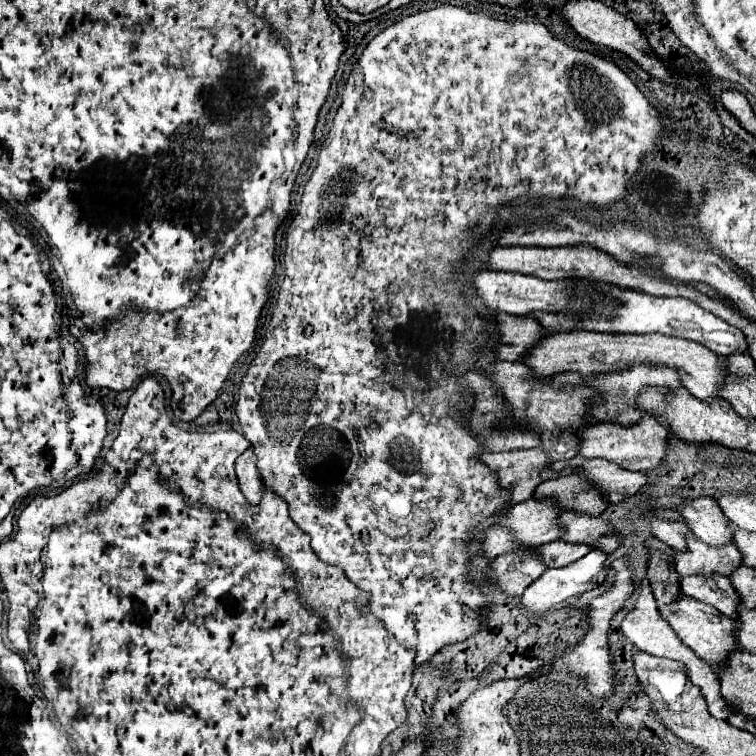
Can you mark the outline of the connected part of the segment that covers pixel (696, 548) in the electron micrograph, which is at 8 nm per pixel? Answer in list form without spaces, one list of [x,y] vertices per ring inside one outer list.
[[[689,537],[687,551],[675,551],[675,569],[679,575],[701,575],[713,577],[715,573],[731,577],[731,573],[741,565],[741,553],[735,545],[725,545],[711,549],[707,543]]]

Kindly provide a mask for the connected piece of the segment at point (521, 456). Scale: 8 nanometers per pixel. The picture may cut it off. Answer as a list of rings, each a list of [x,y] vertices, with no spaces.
[[[515,449],[515,451],[507,451],[507,453],[483,453],[481,459],[497,473],[499,477],[499,483],[503,487],[509,487],[509,485],[515,485],[511,489],[511,499],[509,503],[521,503],[521,501],[527,501],[529,497],[533,497],[537,485],[549,477],[549,457],[543,449]]]

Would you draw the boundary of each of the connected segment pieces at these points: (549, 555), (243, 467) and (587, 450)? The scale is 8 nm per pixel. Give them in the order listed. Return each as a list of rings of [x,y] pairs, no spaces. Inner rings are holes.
[[[563,539],[551,541],[547,545],[539,545],[539,553],[543,553],[543,561],[547,561],[549,567],[565,567],[565,565],[585,557],[589,551],[591,551],[591,545],[567,543]]]
[[[253,449],[245,451],[235,461],[235,473],[237,473],[237,479],[239,479],[239,487],[241,487],[243,495],[247,497],[247,501],[251,505],[257,505],[261,501],[261,495],[263,495],[263,481],[259,477],[259,471],[257,471],[257,465],[255,465]]]
[[[645,415],[639,423],[629,425],[629,427],[625,427],[621,423],[597,423],[597,425],[583,429],[583,433],[579,433],[579,435],[583,437],[581,447],[579,447],[579,455],[609,459],[609,461],[615,461],[617,465],[621,465],[623,469],[629,469],[629,471],[657,469],[661,465],[667,449],[669,449],[667,427],[663,427],[651,415]]]

